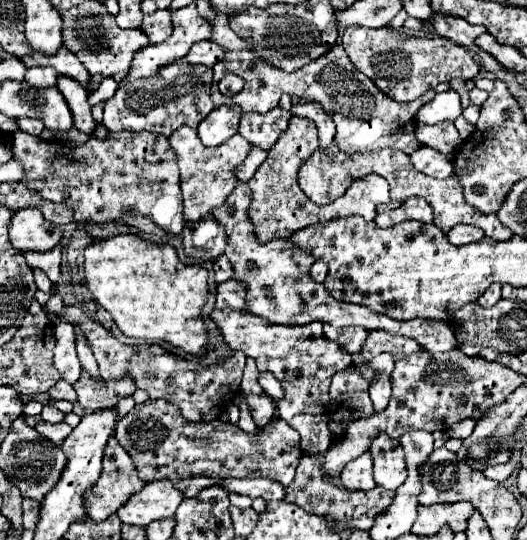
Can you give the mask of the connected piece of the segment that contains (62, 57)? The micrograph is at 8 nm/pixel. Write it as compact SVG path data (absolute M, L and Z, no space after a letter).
M60 47L60 51L58 51L56 55L44 57L44 59L42 59L40 53L38 53L38 57L30 57L30 55L32 55L32 53L26 53L26 57L30 59L30 65L28 65L28 67L50 65L50 67L54 67L58 73L62 73L62 75L66 75L66 77L74 77L82 87L90 89L90 87L88 87L88 85L92 85L90 73L84 69L84 65L80 65L80 63L72 57L72 53L68 53L68 49Z

